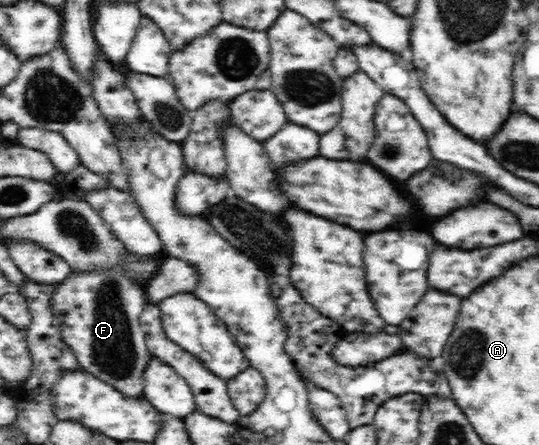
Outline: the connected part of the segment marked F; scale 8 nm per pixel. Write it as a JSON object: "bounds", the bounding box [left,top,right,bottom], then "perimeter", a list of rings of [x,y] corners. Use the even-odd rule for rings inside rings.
{"bounds":[51,266,151,398],"perimeter":[[[118,266],[116,270],[68,275],[54,288],[51,300],[51,308],[61,322],[63,340],[73,350],[79,366],[127,398],[144,397],[143,372],[151,359],[139,321],[148,303],[145,288],[130,281]]]}

